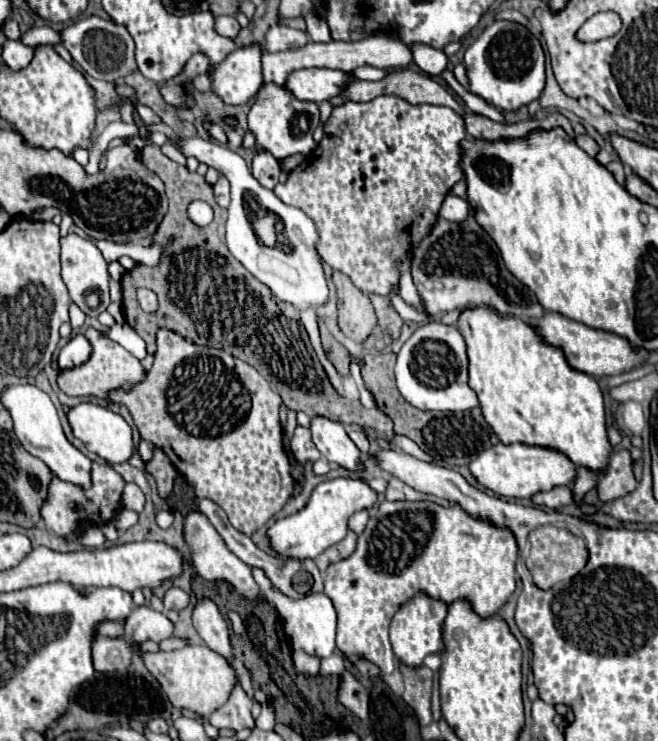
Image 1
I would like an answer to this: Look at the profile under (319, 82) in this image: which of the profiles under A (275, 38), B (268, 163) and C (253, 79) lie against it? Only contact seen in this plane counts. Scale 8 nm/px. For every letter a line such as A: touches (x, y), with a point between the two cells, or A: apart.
A: apart
B: apart
C: apart

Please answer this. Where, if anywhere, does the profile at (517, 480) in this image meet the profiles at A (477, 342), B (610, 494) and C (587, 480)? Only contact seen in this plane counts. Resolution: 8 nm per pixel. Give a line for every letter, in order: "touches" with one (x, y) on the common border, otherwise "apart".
A: touches (541, 446)
B: apart
C: touches (575, 476)

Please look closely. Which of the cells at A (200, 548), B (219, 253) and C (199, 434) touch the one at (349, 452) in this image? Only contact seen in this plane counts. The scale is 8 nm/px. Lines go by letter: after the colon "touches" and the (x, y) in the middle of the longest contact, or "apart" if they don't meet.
A: apart
B: touches (329, 418)
C: apart

